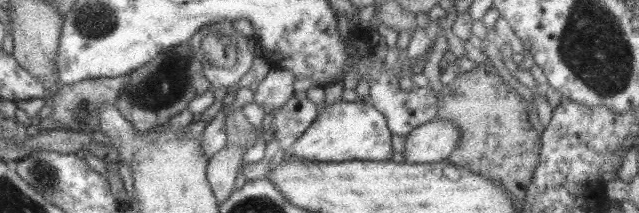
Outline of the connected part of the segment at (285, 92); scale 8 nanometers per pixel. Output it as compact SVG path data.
M269 69L253 92L253 102L262 107L264 114L272 113L293 96L292 82L296 79L286 69Z

